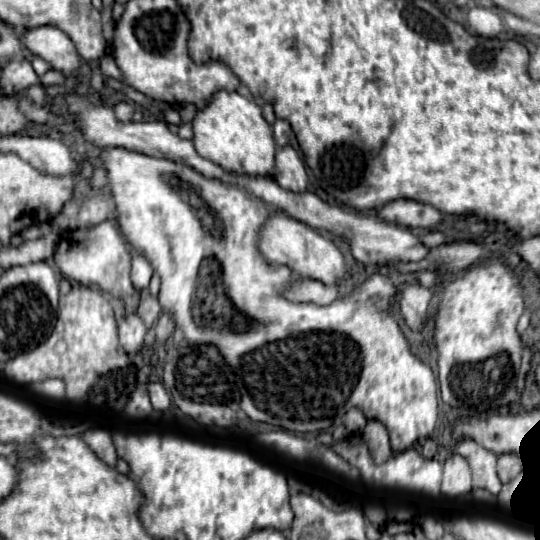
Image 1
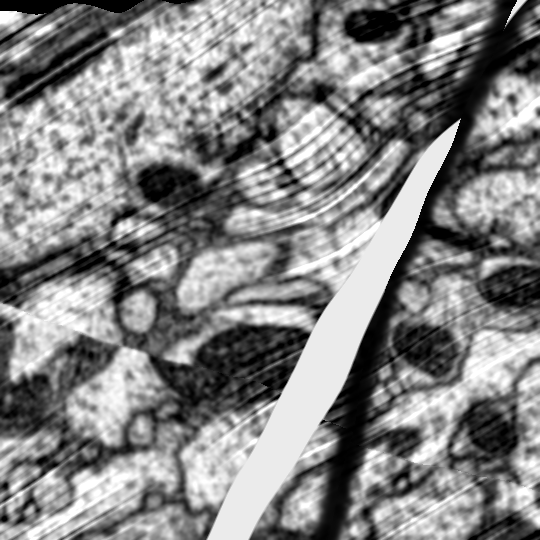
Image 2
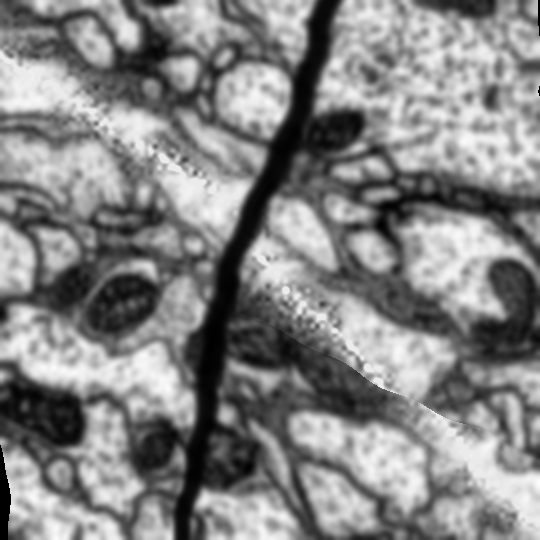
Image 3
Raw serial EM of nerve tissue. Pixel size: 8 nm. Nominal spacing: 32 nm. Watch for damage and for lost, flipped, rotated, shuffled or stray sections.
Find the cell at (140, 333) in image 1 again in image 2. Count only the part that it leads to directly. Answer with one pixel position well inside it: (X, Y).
(413, 294)

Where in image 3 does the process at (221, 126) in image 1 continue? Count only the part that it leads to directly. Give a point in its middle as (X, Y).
(261, 100)

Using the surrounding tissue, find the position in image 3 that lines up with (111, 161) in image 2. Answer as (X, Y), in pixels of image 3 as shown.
(392, 97)

